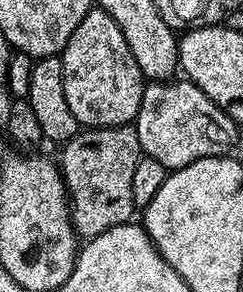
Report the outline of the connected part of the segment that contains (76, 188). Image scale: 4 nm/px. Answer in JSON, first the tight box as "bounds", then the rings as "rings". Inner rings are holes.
{"bounds":[58,126,142,240],"rings":[[[135,126],[81,130],[59,148],[58,166],[68,190],[72,228],[85,240],[129,222],[138,208],[134,201],[134,165],[142,157]]]}

